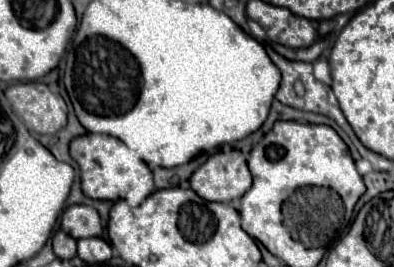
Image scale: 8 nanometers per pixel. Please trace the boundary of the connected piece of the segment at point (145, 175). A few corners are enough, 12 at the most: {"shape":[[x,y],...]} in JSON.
{"shape":[[119,138],[71,140],[83,194],[139,206],[153,192],[145,160]]}

